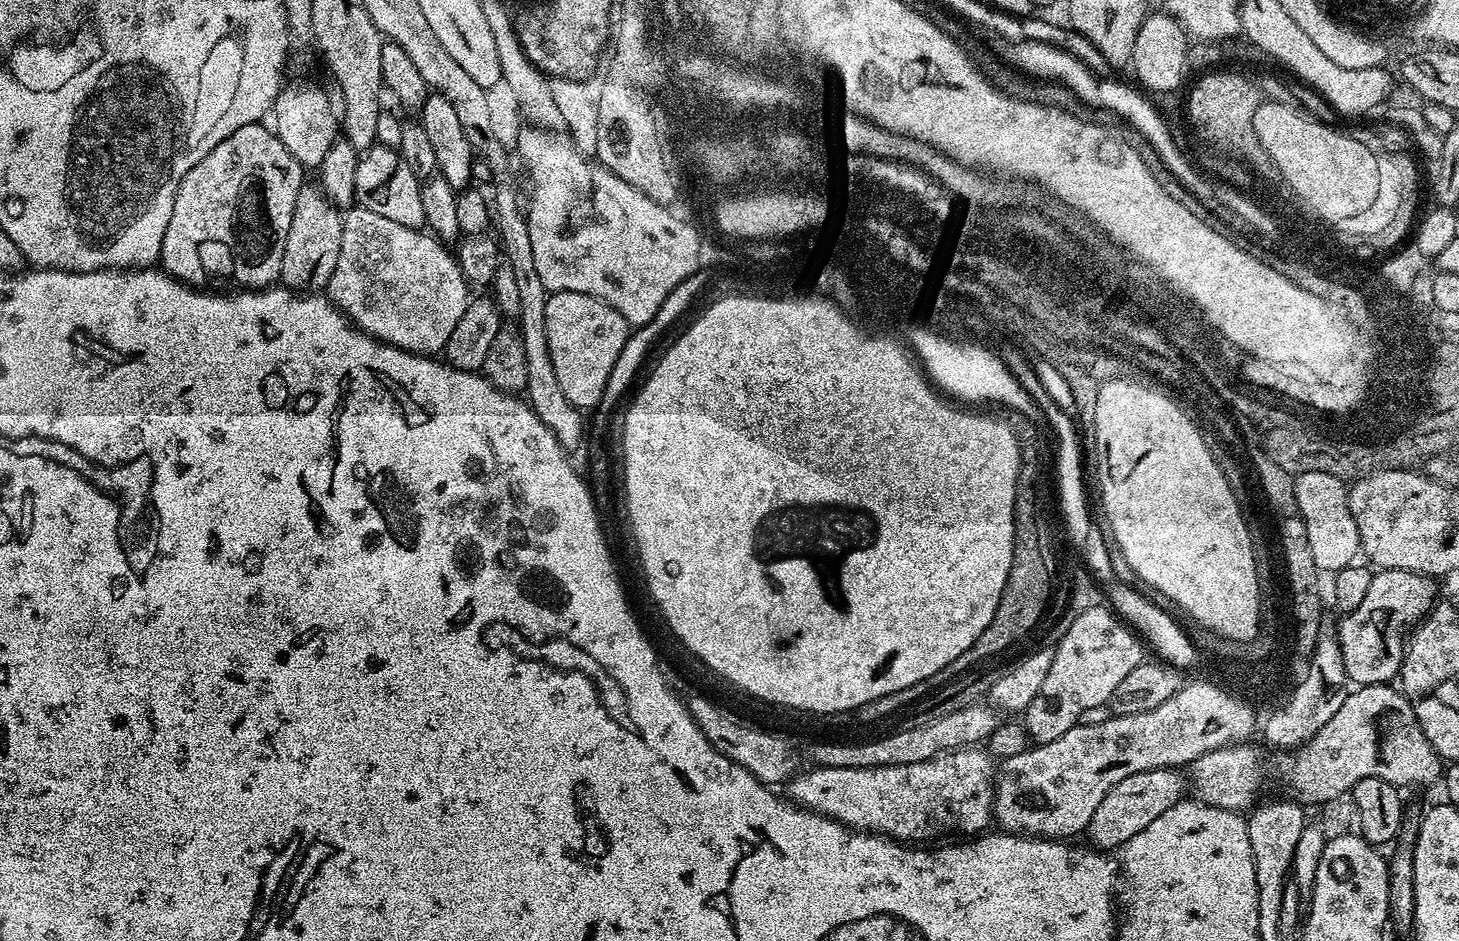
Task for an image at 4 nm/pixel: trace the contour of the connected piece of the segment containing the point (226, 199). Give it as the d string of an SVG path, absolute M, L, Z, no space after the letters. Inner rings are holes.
M257 122L234 130L234 134L218 142L218 146L214 146L214 150L210 150L210 154L206 154L202 162L198 162L191 170L186 170L186 178L182 178L178 186L178 194L172 197L174 214L169 215L170 226L166 226L166 234L162 236L162 250L158 261L159 267L179 280L181 284L204 286L207 285L204 284L207 280L221 280L222 283L229 284L229 289L232 290L259 290L275 285L280 280L286 236L289 233L291 218L294 216L294 202L298 202L298 190L306 183L306 177L304 177L306 169L298 162L298 158L290 154L290 150L286 150L286 146L282 146L275 131L271 127L263 128L264 126L263 123Z

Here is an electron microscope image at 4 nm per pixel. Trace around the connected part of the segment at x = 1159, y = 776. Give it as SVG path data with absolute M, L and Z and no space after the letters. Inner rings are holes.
M1151 768L1138 774L1130 774L1130 778L1122 778L1106 798L1094 810L1094 818L1090 818L1086 829L1087 843L1097 850L1119 849L1138 830L1146 830L1154 818L1170 810L1186 792L1186 782L1180 778L1181 773L1174 768Z

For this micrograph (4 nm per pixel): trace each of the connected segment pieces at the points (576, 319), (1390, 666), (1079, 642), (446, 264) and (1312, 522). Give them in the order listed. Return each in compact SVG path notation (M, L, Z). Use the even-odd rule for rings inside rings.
M553 292L546 302L546 342L562 392L581 410L599 406L614 364L630 335L628 320L597 296Z
M1382 568L1373 575L1370 588L1358 608L1341 615L1340 624L1338 623L1336 628L1336 636L1340 639L1342 650L1342 662L1345 663L1345 674L1353 685L1386 684L1399 677L1400 668L1404 665L1406 637L1437 603L1436 584L1437 581L1433 577L1425 576L1422 572L1398 570L1397 568Z
M1104 604L1078 614L1078 618L1070 622L1070 630L1063 632L1059 638L1061 640L1054 644L1050 674L1046 674L1042 690L1056 702L1068 702L1070 706L1084 704L1080 715L1094 706L1108 704L1122 678L1146 659L1141 637Z
M349 207L343 213L343 221L341 254L326 287L332 303L361 332L373 336L375 340L391 344L392 336L412 336L412 324L416 324L416 316L420 316L424 292L436 292L436 284L452 284L452 264L457 261L457 257L451 251L448 253L449 249L435 235L420 228L407 228L373 210Z
M1308 472L1297 475L1293 479L1293 498L1296 499L1298 519L1306 528L1306 540L1314 563L1322 570L1338 573L1351 565L1361 555L1360 535L1354 522L1354 514L1350 514L1348 505L1349 485L1341 477L1329 472Z

